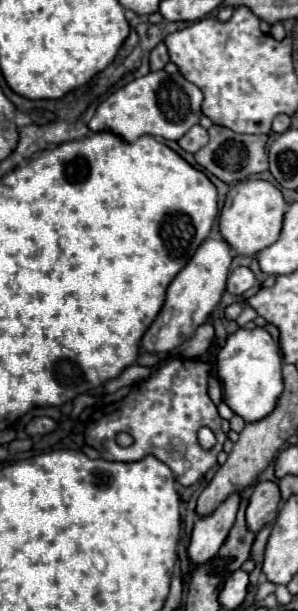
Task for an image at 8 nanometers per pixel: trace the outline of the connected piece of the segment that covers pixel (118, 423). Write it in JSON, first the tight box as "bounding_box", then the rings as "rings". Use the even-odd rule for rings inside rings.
{"bounding_box":[86,359,226,487],"rings":[[[176,359],[168,365],[160,367],[146,381],[140,381],[136,389],[132,389],[120,403],[112,407],[102,407],[100,413],[92,419],[86,441],[100,451],[106,461],[122,461],[132,463],[140,461],[146,455],[154,455],[162,463],[166,463],[174,479],[182,487],[194,485],[208,469],[216,465],[216,455],[222,451],[226,441],[224,431],[220,429],[220,415],[216,405],[208,397],[208,373],[210,365],[200,359]],[[200,427],[208,427],[214,431],[218,443],[212,449],[200,447],[196,433]],[[118,433],[128,433],[134,437],[134,445],[120,447],[116,443]]]}

